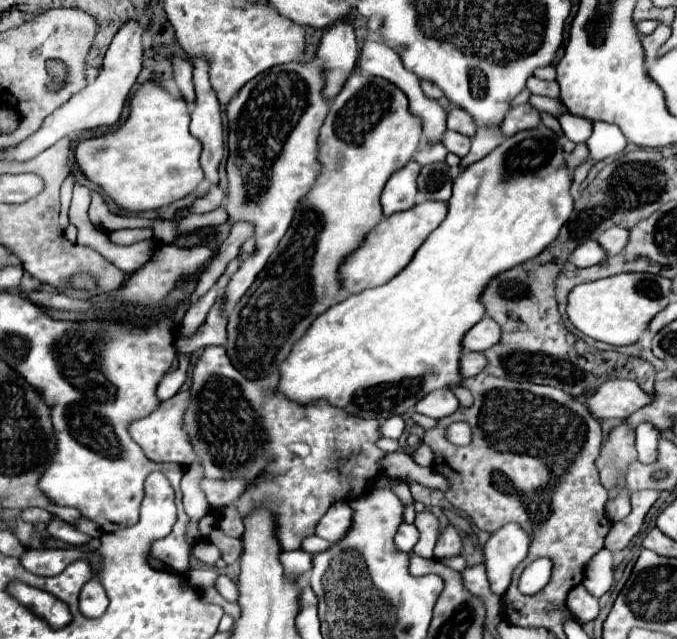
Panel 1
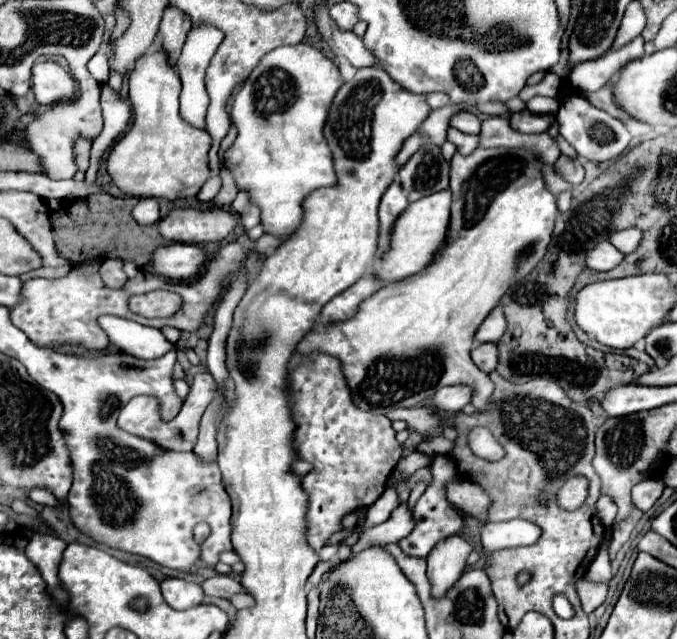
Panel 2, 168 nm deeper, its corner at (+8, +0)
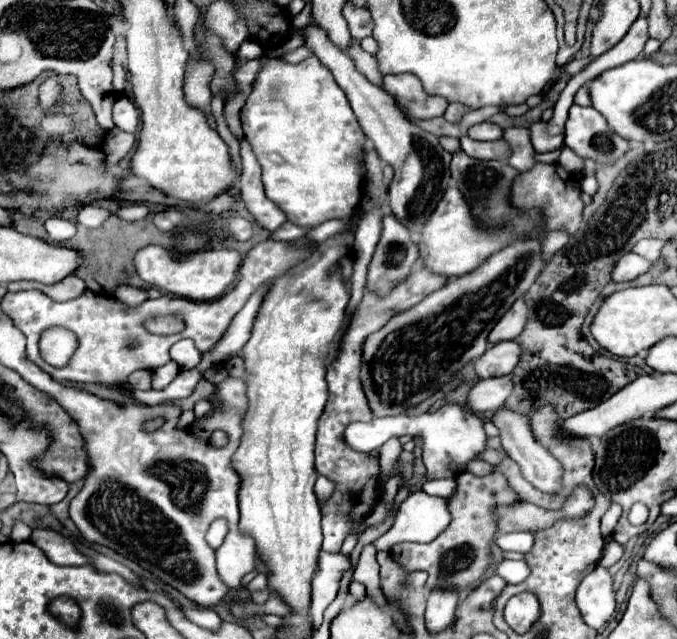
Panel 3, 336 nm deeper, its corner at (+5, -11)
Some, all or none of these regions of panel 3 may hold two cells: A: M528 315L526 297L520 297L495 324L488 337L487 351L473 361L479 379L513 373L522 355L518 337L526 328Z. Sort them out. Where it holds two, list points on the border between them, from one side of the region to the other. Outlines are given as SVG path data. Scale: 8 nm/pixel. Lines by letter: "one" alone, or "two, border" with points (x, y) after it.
A: two, border (517, 339), (503, 339), (490, 345)

